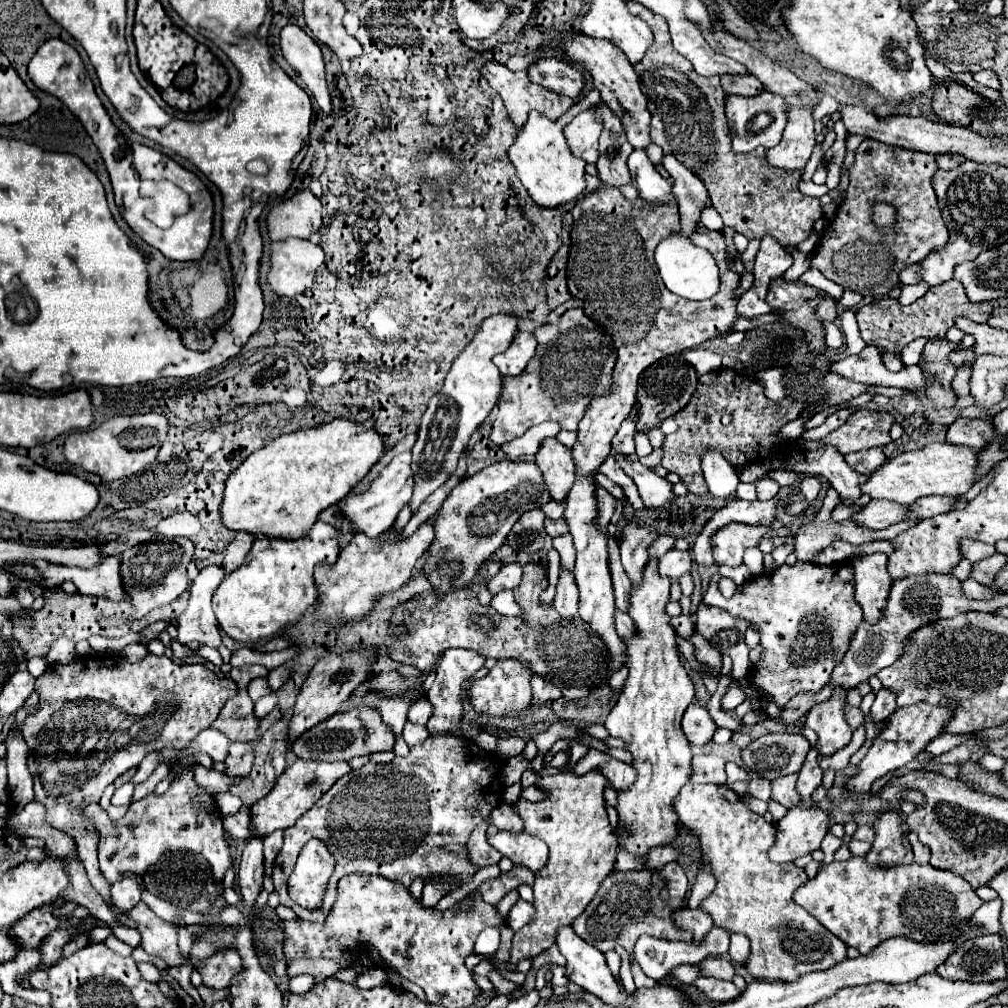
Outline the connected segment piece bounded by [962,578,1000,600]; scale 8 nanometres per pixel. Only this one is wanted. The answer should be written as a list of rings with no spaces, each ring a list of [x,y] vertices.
[[[971,578],[962,582],[962,591],[966,596],[975,600],[990,600],[1000,595],[997,591],[991,591],[988,587]]]

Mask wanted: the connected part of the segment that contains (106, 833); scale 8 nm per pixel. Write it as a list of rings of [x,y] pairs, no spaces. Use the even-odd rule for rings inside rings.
[[[195,763],[185,767],[163,795],[151,793],[139,801],[133,801],[119,821],[111,823],[101,805],[87,805],[81,809],[83,819],[87,819],[99,833],[99,865],[109,883],[121,881],[125,873],[143,877],[147,869],[153,867],[167,851],[185,849],[201,853],[211,863],[215,879],[223,879],[225,871],[233,865],[229,847],[223,839],[223,821],[217,801],[211,793],[199,787],[191,769],[193,765]]]

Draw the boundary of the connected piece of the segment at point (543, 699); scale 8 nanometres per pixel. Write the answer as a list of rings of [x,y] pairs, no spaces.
[[[539,675],[531,677],[531,687],[533,687],[533,705],[535,707],[553,703],[555,699],[561,697],[561,691],[555,685],[547,683],[545,679],[539,679]]]

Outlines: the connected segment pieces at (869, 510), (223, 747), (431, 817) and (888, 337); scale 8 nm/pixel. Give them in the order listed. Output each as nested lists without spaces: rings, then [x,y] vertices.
[[[875,499],[871,503],[867,503],[863,509],[859,509],[853,519],[859,525],[865,525],[869,529],[887,529],[893,523],[905,521],[909,513],[909,507],[895,503],[895,501],[883,501],[883,499]]]
[[[205,729],[201,731],[189,747],[199,747],[199,751],[203,753],[209,753],[213,757],[213,761],[225,761],[227,759],[227,751],[229,751],[229,745],[233,741],[229,737],[225,737],[223,733],[215,731],[215,729]]]
[[[431,735],[421,745],[411,747],[411,755],[405,759],[395,757],[391,763],[385,763],[385,765],[369,761],[365,767],[343,775],[295,823],[295,827],[289,827],[285,831],[285,843],[281,853],[275,859],[273,875],[271,875],[275,883],[275,891],[281,897],[281,905],[287,905],[289,909],[293,909],[299,919],[317,921],[317,923],[325,923],[327,915],[331,913],[329,899],[325,899],[321,911],[307,911],[307,909],[301,909],[297,903],[291,903],[287,895],[287,879],[295,867],[295,859],[301,847],[311,837],[319,837],[327,841],[327,845],[331,847],[331,853],[335,853],[337,869],[331,879],[331,887],[335,887],[337,881],[349,873],[379,873],[405,887],[409,887],[413,879],[421,879],[423,883],[445,881],[451,885],[451,891],[469,883],[479,871],[471,863],[467,853],[469,835],[473,833],[475,825],[487,823],[491,819],[491,811],[497,807],[497,803],[501,803],[501,797],[503,797],[503,785],[499,775],[503,769],[501,767],[503,761],[495,761],[493,757],[495,757],[493,753],[487,753],[485,749],[477,747],[469,739],[455,737],[455,735]]]
[[[951,279],[947,283],[931,287],[921,299],[917,299],[915,303],[911,303],[907,307],[901,305],[897,299],[887,297],[887,299],[879,299],[879,301],[873,301],[873,303],[867,303],[867,305],[859,307],[855,311],[855,315],[857,315],[857,323],[859,323],[859,329],[861,329],[863,341],[867,345],[875,345],[875,347],[885,349],[885,353],[883,353],[885,365],[891,367],[891,363],[893,363],[893,367],[895,367],[895,353],[899,353],[913,339],[917,339],[917,337],[943,339],[947,329],[955,325],[957,317],[967,317],[971,321],[985,323],[995,305],[999,305],[999,303],[995,303],[995,301],[971,303],[965,295],[963,285],[957,283],[955,279]]]

